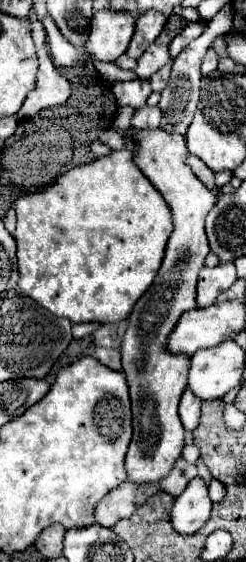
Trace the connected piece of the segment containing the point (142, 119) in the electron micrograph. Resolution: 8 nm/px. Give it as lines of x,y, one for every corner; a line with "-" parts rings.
145,105
145,107
141,107
133,113
131,127
135,127
135,129
155,129
155,127
159,127
161,117
163,117
161,107

